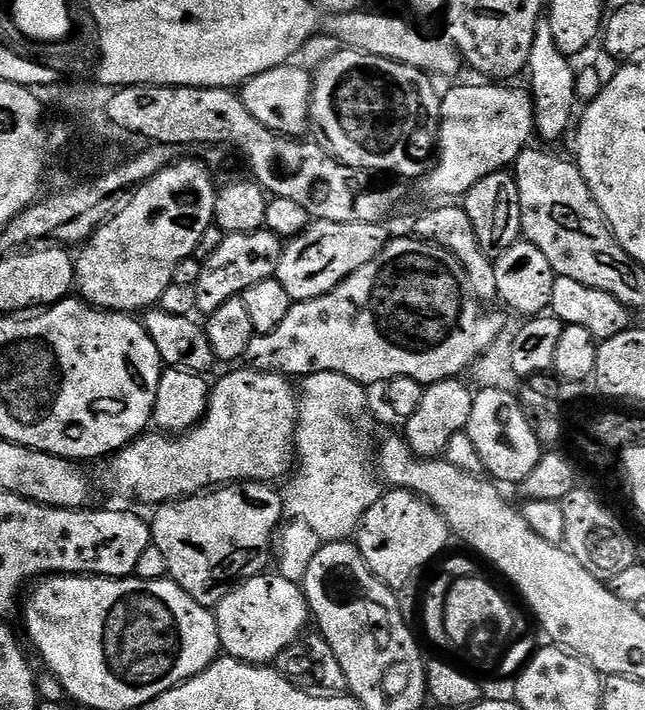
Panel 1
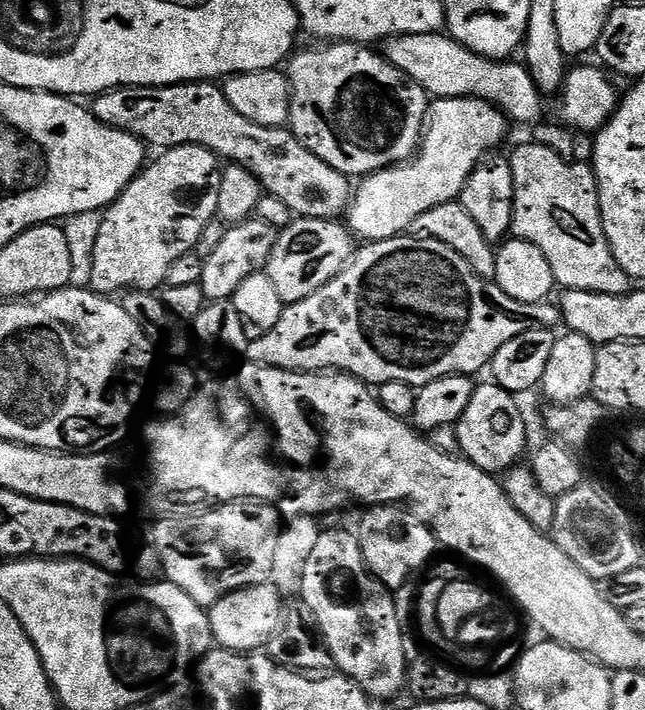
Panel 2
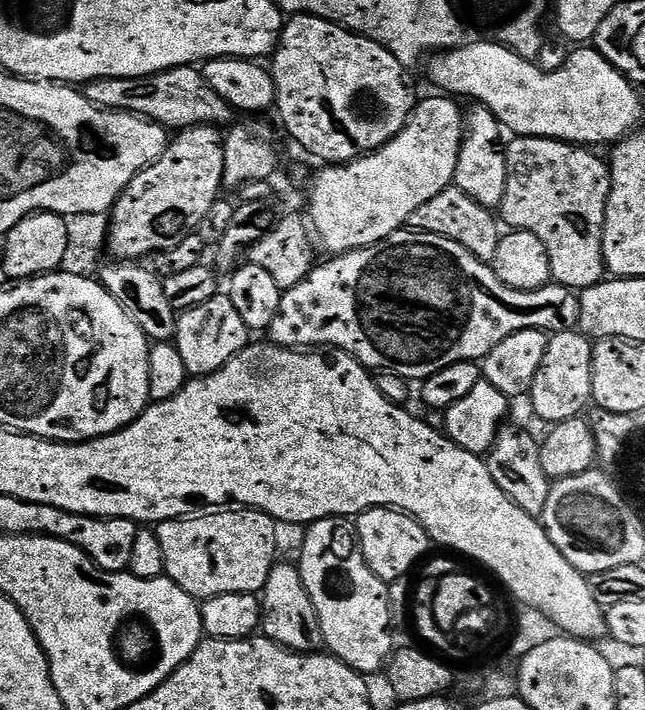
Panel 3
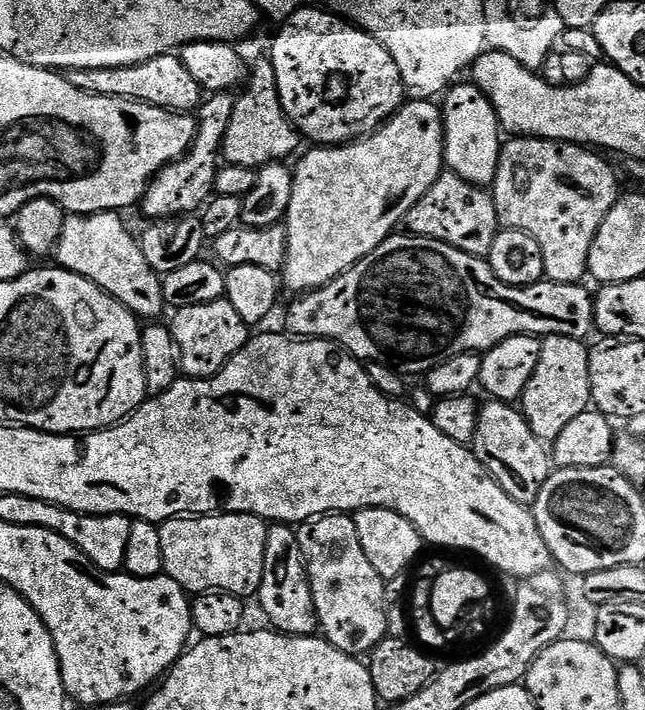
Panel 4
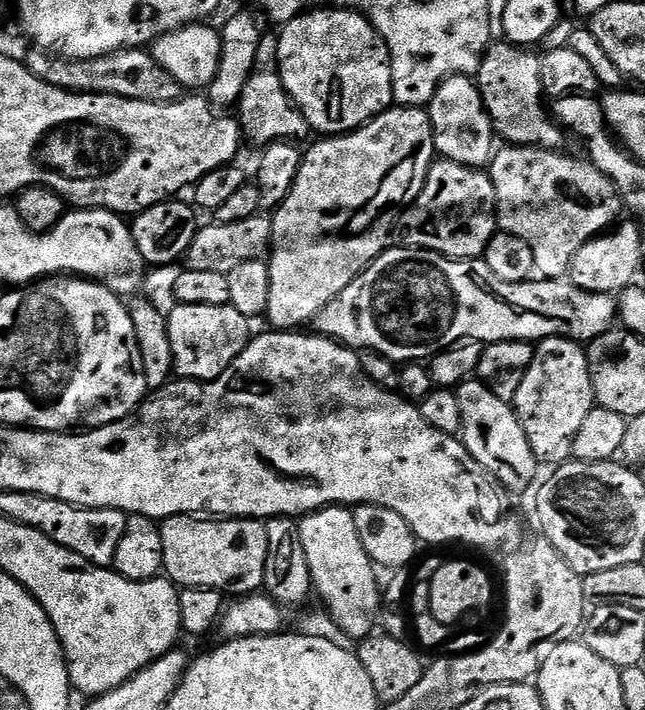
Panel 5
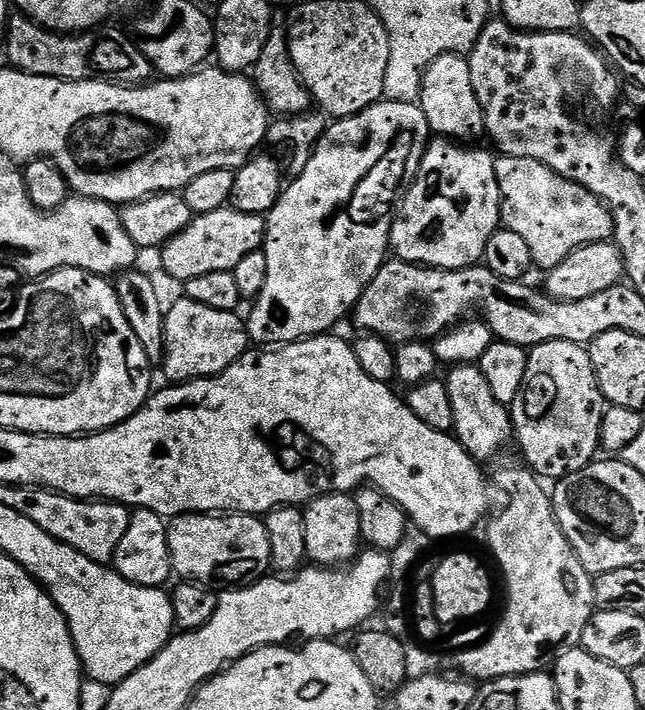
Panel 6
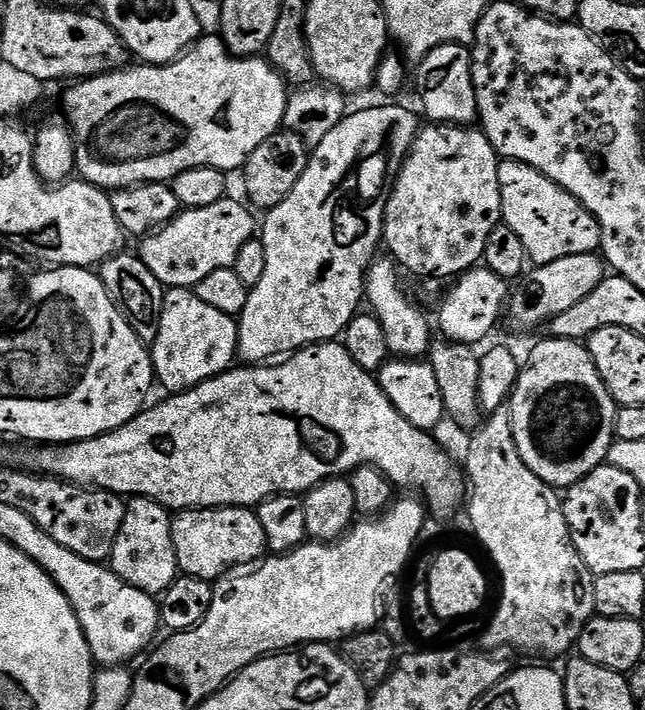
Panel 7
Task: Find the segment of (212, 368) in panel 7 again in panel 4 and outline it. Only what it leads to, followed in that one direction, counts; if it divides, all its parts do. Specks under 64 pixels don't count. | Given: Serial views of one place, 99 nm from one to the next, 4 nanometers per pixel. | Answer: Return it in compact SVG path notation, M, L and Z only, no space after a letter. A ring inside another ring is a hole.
M227 298L202 306L177 308L173 316L176 317L170 320L170 327L180 351L180 370L185 377L194 380L207 380L218 375L250 339L249 325L238 318L238 310L230 306Z

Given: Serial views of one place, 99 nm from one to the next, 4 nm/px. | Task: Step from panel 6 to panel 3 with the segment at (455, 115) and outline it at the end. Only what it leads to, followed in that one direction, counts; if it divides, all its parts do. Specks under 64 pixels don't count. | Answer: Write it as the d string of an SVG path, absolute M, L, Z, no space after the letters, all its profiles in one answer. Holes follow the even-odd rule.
M472 106L466 112L466 127L464 128L464 142L460 167L456 169L455 187L462 189L470 198L474 198L480 205L489 210L499 209L504 203L506 182L508 181L508 154L506 140L498 118L489 108Z

